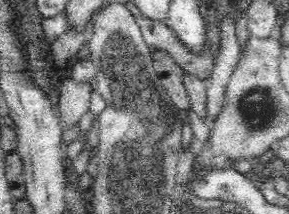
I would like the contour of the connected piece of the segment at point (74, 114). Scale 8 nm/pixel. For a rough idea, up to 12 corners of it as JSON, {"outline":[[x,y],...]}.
{"outline":[[63,81],[57,114],[63,128],[89,112],[90,82]]}

